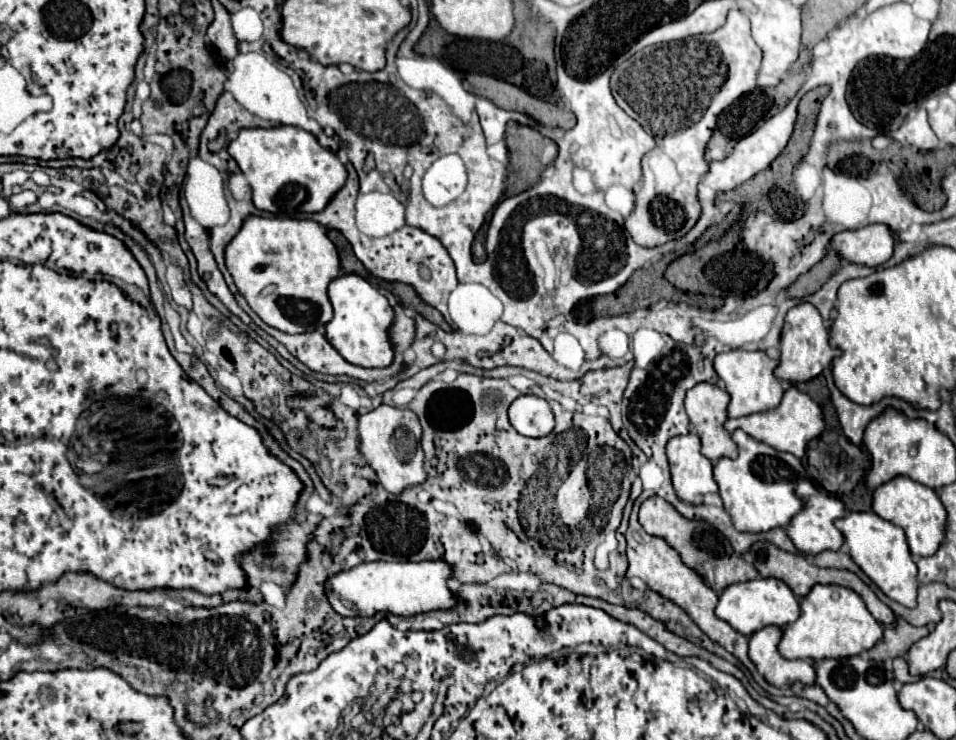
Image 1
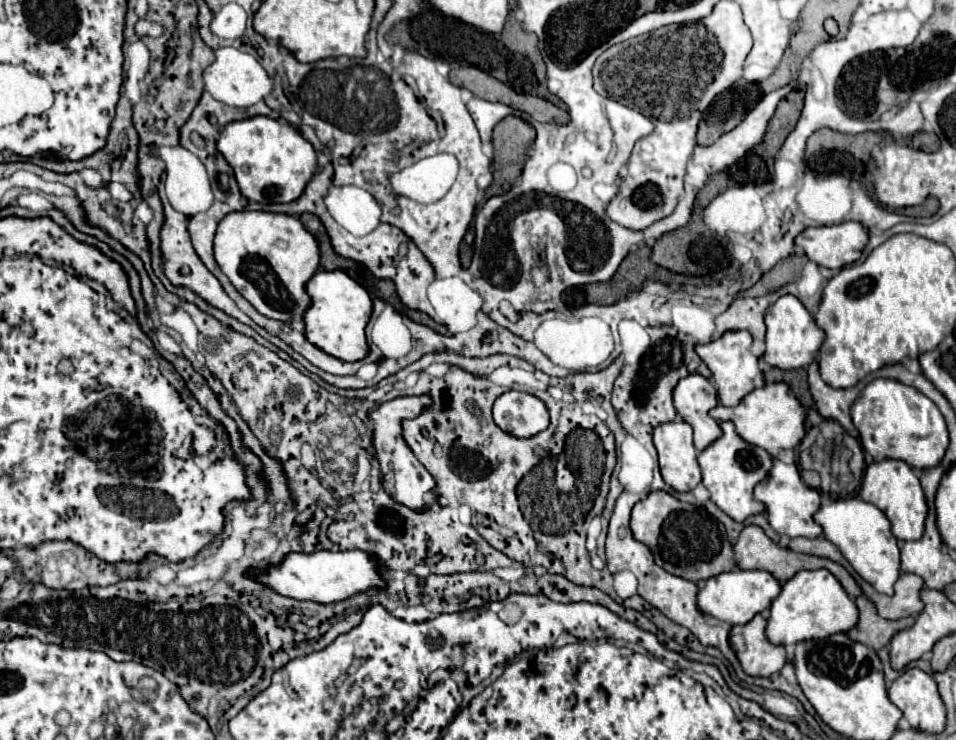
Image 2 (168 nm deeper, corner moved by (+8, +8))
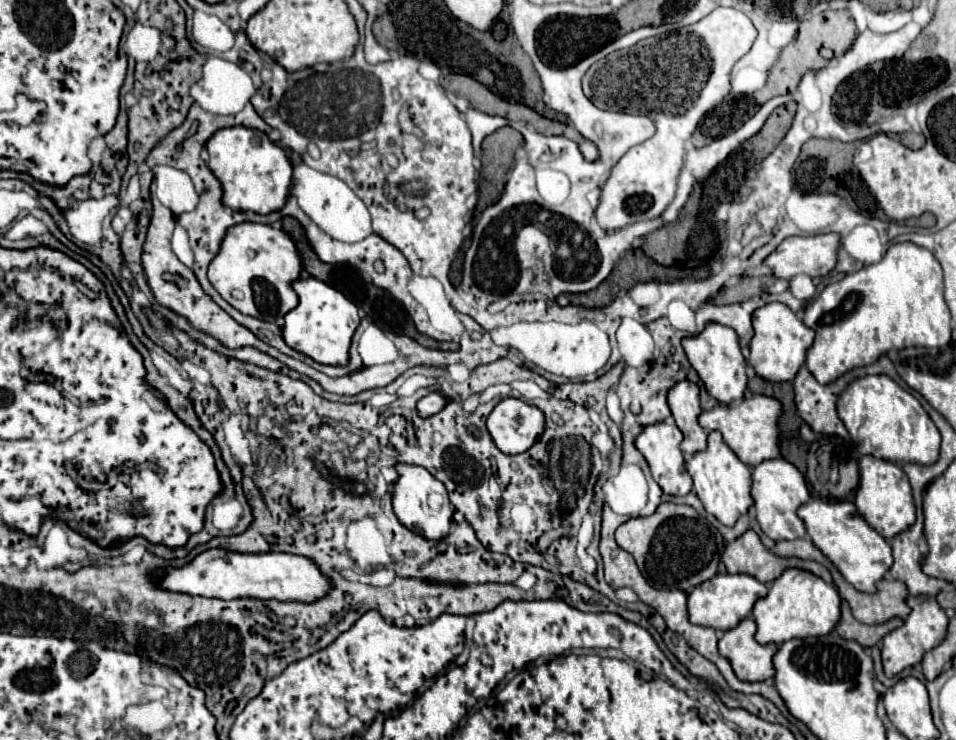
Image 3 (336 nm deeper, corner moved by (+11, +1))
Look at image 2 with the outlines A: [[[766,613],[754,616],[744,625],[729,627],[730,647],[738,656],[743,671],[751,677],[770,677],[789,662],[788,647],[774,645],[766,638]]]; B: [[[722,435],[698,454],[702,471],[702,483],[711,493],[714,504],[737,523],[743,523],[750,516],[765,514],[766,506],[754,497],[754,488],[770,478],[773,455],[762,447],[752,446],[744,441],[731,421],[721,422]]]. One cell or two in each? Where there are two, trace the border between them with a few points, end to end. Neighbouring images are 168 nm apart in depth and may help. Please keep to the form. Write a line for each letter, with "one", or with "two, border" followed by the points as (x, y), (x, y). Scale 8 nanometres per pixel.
A: one
B: one

